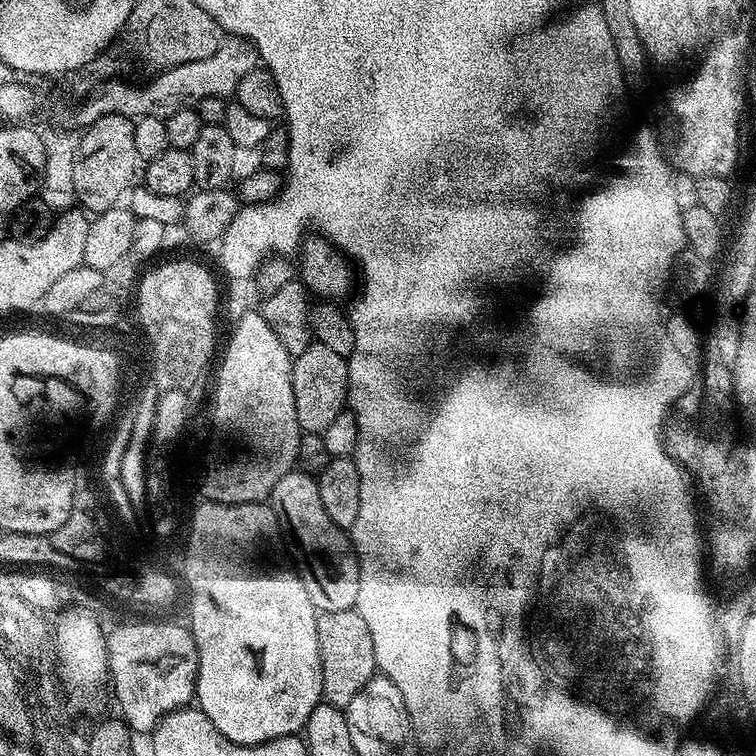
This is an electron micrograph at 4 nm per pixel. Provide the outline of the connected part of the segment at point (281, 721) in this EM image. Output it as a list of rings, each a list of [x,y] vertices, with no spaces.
[[[200,502],[192,512],[192,537],[188,540],[188,561],[182,564],[186,578],[191,579],[191,621],[192,637],[198,650],[198,674],[196,675],[195,703],[204,711],[206,718],[214,722],[217,730],[235,744],[261,744],[274,738],[295,736],[308,721],[310,710],[322,702],[322,658],[318,654],[318,626],[316,608],[302,586],[302,578],[282,551],[282,533],[276,523],[276,516],[267,503],[259,504],[213,504]]]

